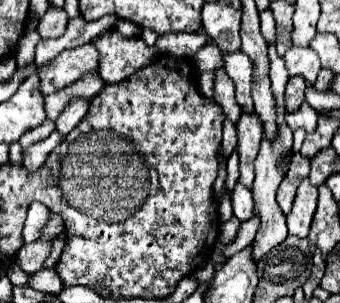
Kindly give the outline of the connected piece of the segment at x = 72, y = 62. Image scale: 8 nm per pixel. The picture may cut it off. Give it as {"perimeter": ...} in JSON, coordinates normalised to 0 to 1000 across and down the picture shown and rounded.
{"perimeter":[[[244,145],[232,158],[185,165],[168,191],[156,191],[115,231],[121,304],[126,310],[168,304],[226,271],[232,251],[285,231],[291,231],[291,172],[274,145]]]}

